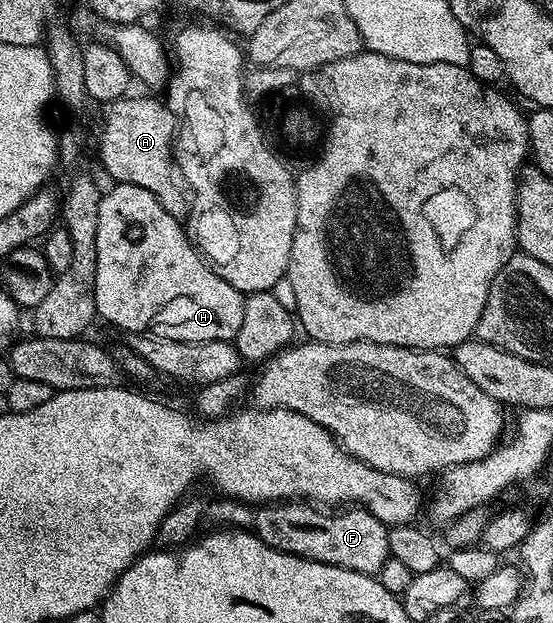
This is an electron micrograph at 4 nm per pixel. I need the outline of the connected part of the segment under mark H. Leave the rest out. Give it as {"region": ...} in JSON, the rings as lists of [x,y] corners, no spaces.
{"region":[[[114,183],[111,188],[110,192],[107,190],[103,194],[96,217],[96,289],[94,290],[94,300],[98,310],[97,318],[99,320],[107,319],[112,326],[119,327],[120,330],[126,331],[125,333],[159,335],[176,341],[224,341],[225,339],[233,341],[240,329],[241,322],[244,321],[246,300],[243,292],[236,290],[232,285],[228,285],[228,281],[219,277],[218,272],[206,262],[198,248],[194,246],[185,226],[179,219],[172,217],[172,213],[168,213],[168,209],[164,209],[164,205],[160,205],[160,201],[152,192],[148,189],[140,189],[140,185],[132,185],[131,183]]]}

